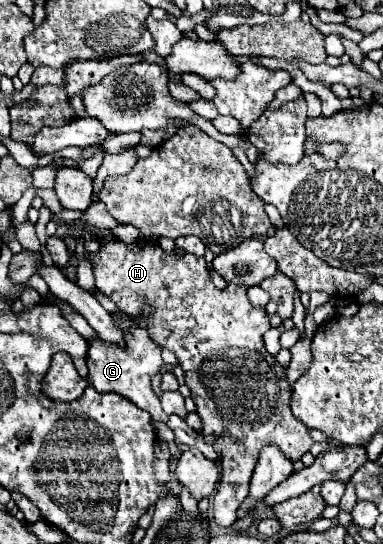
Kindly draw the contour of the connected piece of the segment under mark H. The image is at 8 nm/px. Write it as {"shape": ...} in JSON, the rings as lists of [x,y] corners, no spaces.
{"shape":[[[110,240],[102,246],[98,254],[92,254],[96,286],[104,292],[120,310],[130,316],[140,316],[142,304],[152,304],[154,314],[148,320],[148,334],[162,348],[170,348],[178,364],[184,370],[186,386],[192,392],[192,400],[202,418],[202,434],[208,444],[212,444],[220,452],[220,468],[222,478],[218,484],[218,492],[212,498],[214,522],[218,526],[230,526],[236,520],[236,510],[240,502],[248,494],[248,484],[258,462],[258,454],[264,446],[278,446],[282,454],[296,462],[310,450],[314,440],[310,438],[310,428],[304,428],[300,420],[292,416],[290,396],[292,388],[286,378],[286,368],[264,348],[264,332],[270,330],[270,316],[264,306],[254,306],[242,284],[228,284],[224,290],[218,290],[206,270],[206,262],[202,256],[184,252],[184,254],[164,254],[162,248],[154,242],[138,240],[134,244],[124,244],[118,240]]]}

